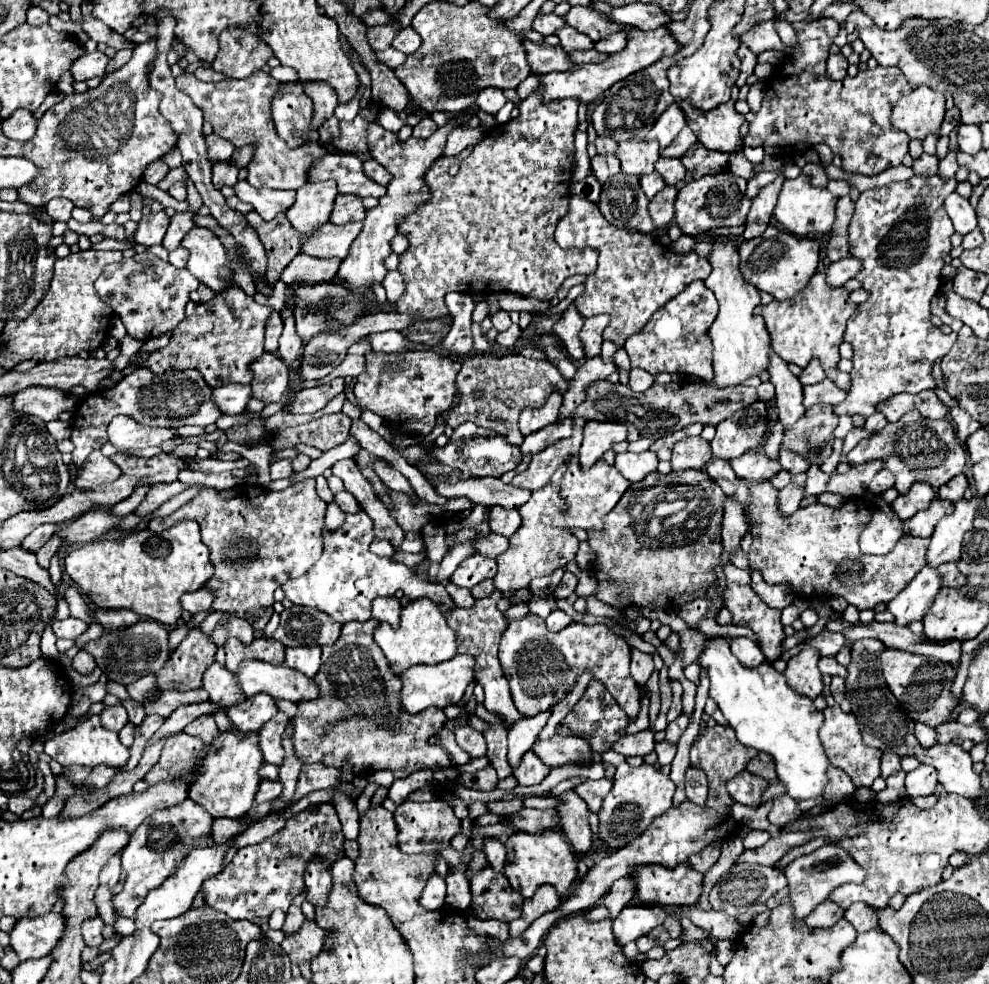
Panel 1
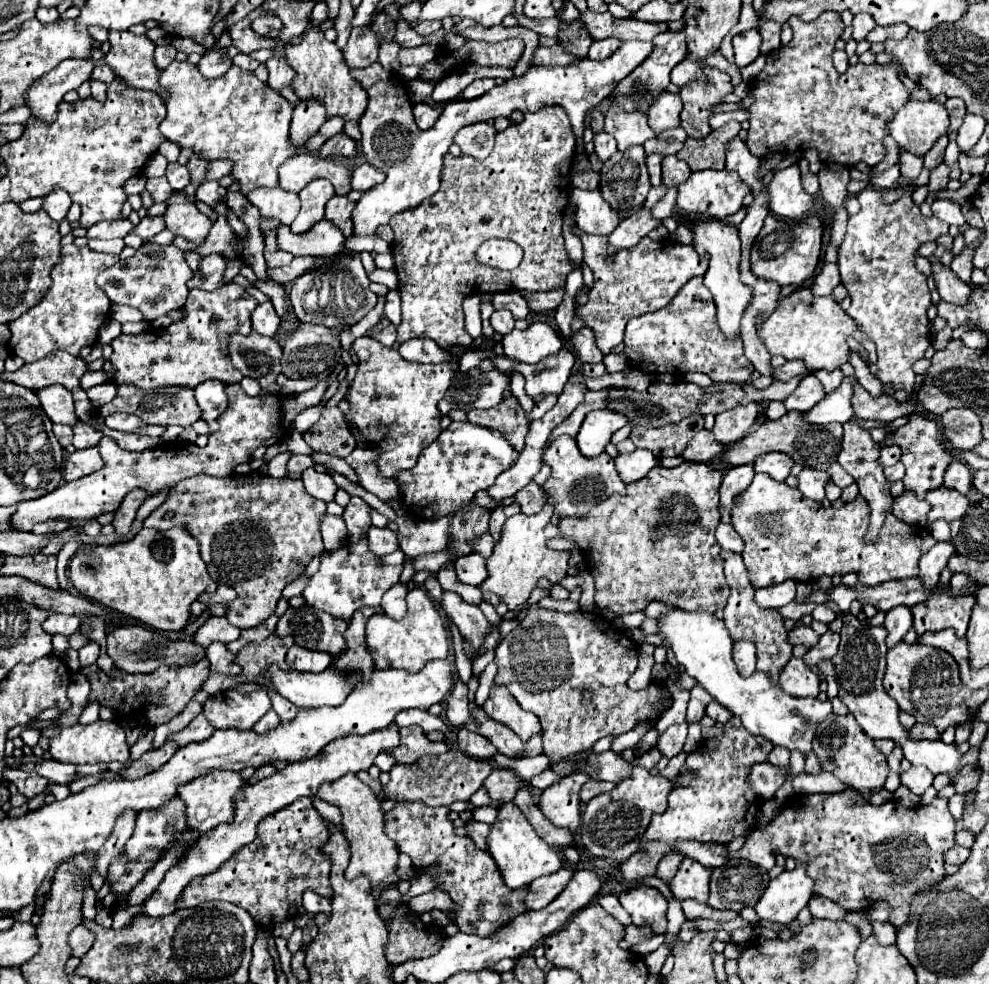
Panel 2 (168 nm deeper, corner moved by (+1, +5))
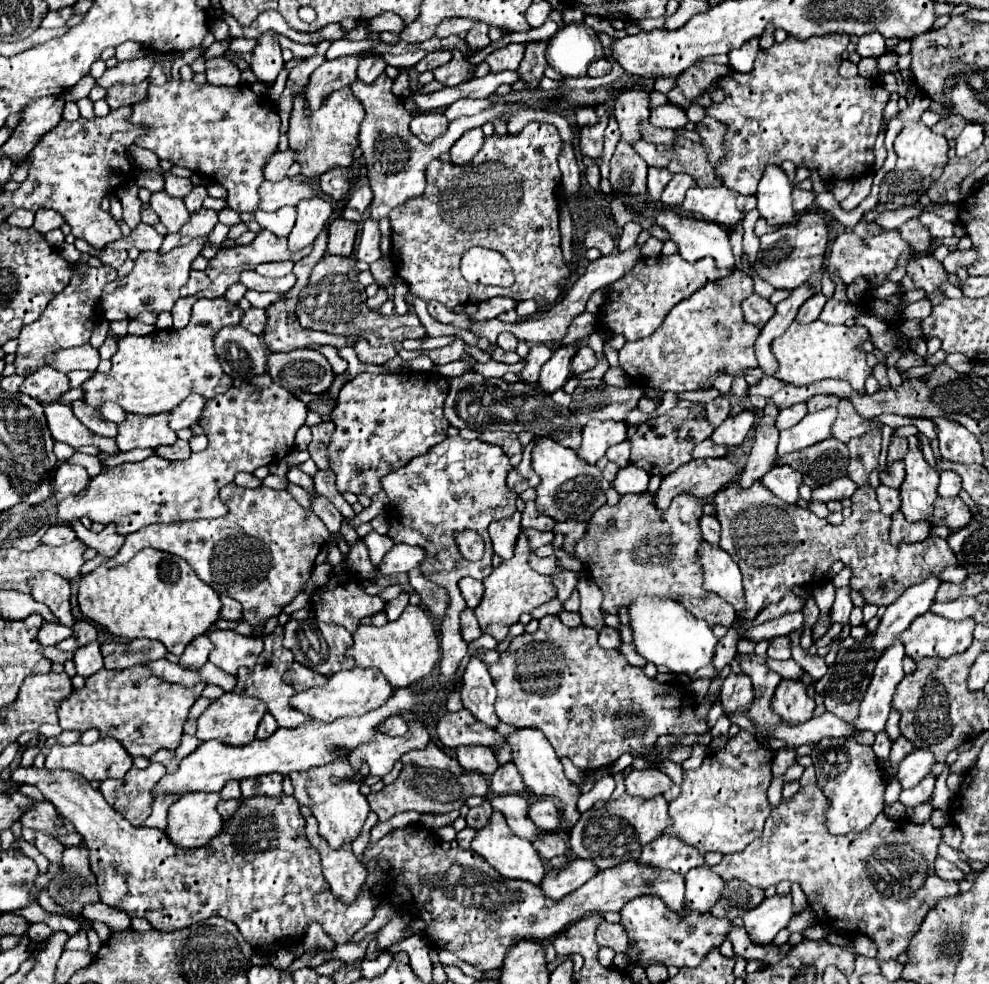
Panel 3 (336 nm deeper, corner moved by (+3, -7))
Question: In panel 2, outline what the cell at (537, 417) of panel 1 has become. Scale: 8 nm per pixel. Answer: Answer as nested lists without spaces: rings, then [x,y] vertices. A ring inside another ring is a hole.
[[[565,348],[557,356],[547,356],[539,364],[523,364],[519,372],[527,380],[525,392],[533,398],[533,402],[539,402],[549,394],[561,394],[573,372],[573,364],[575,356]]]

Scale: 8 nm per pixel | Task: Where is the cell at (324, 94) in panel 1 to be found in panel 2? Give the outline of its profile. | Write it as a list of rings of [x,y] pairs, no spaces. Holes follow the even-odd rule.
[[[319,98],[301,100],[295,106],[293,120],[291,120],[291,140],[295,144],[305,144],[313,134],[319,132],[319,128],[325,124],[325,104]]]

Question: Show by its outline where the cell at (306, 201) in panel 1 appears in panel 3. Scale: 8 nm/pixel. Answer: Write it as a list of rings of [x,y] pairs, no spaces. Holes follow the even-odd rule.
[[[321,196],[299,202],[297,204],[297,222],[289,234],[289,250],[299,252],[305,246],[309,246],[323,230],[323,224],[331,216],[331,212],[333,212],[331,204]]]

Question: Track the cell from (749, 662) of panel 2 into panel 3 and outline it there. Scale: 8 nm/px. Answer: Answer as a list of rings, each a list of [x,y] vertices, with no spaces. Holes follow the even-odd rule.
[[[729,674],[721,688],[721,704],[725,714],[747,712],[753,702],[753,684],[747,674]]]

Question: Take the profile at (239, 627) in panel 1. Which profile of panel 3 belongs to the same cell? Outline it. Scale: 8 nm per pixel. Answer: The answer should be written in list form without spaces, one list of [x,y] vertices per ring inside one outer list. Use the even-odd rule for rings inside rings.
[[[207,634],[197,636],[191,644],[187,644],[185,652],[183,652],[181,658],[179,658],[179,666],[191,668],[191,670],[201,668],[201,666],[207,662],[207,658],[209,658],[211,648],[213,648],[213,644],[211,644],[211,640],[207,638]]]

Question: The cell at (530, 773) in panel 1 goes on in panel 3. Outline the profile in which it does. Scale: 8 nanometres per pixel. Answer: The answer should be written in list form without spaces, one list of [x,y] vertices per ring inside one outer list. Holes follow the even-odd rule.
[[[465,708],[459,712],[445,712],[437,720],[437,738],[447,748],[459,748],[465,744],[499,746],[503,736],[491,728],[479,724]]]

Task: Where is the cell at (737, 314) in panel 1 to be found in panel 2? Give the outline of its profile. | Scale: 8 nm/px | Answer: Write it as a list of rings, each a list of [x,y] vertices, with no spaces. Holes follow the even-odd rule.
[[[707,220],[707,222],[695,224],[693,234],[695,234],[693,246],[697,248],[697,252],[711,256],[709,270],[705,272],[705,286],[711,290],[715,304],[717,304],[717,324],[719,324],[721,332],[725,334],[725,338],[729,338],[729,340],[741,338],[741,318],[743,318],[747,306],[751,304],[753,288],[749,288],[747,284],[743,284],[739,280],[739,276],[741,276],[741,270],[739,270],[741,244],[739,244],[737,228],[727,226],[719,220],[715,220],[715,222]]]

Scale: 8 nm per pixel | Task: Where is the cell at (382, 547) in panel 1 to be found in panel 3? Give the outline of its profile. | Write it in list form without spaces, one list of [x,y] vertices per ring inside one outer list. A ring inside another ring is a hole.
[[[369,532],[367,536],[363,536],[363,544],[367,546],[369,550],[369,558],[371,562],[377,566],[379,560],[385,556],[385,552],[391,550],[391,546],[395,544],[389,536],[383,536],[383,534],[377,534],[377,532]]]

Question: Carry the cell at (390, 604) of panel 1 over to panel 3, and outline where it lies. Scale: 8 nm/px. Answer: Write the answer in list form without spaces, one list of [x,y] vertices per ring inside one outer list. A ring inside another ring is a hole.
[[[401,592],[397,598],[393,598],[391,602],[385,604],[387,618],[389,618],[389,620],[397,620],[397,618],[401,616],[401,612],[405,610],[407,604],[409,604],[409,594],[407,594],[407,592]]]

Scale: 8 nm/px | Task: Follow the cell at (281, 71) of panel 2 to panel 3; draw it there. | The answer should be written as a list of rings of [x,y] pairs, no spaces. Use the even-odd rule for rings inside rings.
[[[273,30],[259,34],[257,46],[253,48],[251,70],[263,82],[273,82],[277,78],[277,74],[283,70],[281,48],[279,48],[277,34]]]

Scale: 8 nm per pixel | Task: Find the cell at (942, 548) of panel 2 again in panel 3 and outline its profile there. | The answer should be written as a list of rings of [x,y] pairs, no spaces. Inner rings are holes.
[[[931,576],[931,580],[925,580],[923,584],[907,588],[891,606],[885,608],[881,624],[871,642],[877,658],[895,642],[895,638],[903,630],[909,628],[909,624],[919,614],[923,614],[931,608],[937,588],[939,588],[939,580],[935,580],[935,576]]]

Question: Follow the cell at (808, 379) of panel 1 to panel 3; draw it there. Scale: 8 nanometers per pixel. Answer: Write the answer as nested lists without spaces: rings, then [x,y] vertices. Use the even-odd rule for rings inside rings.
[[[761,378],[757,384],[747,386],[747,396],[757,394],[757,396],[769,398],[769,396],[773,396],[775,392],[779,392],[779,388],[783,388],[783,382],[779,382],[777,378]]]

